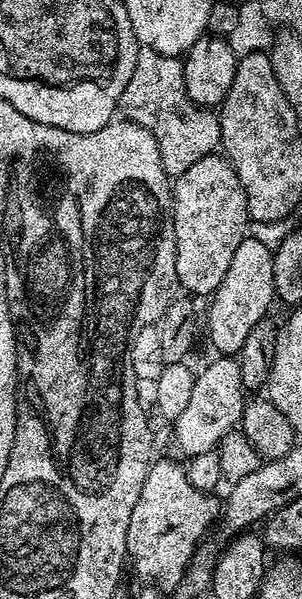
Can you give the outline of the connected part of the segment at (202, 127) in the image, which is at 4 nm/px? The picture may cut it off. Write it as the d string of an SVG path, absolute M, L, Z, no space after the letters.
M146 49L140 50L137 61L133 65L133 77L129 77L129 85L125 85L121 93L117 111L127 122L141 125L149 129L149 133L153 133L157 141L157 149L161 153L163 170L171 177L178 177L181 173L185 173L185 169L191 168L196 161L201 161L201 157L212 154L221 144L221 125L218 114L197 106L191 100L185 89L183 60L174 55L162 55Z

